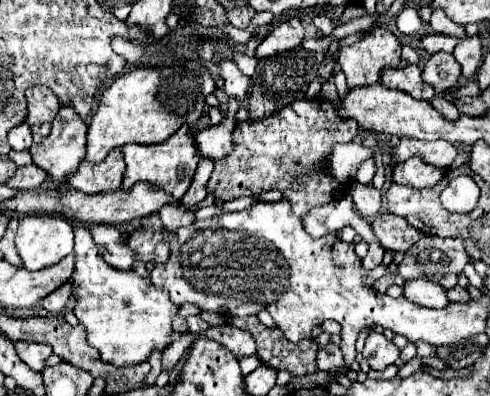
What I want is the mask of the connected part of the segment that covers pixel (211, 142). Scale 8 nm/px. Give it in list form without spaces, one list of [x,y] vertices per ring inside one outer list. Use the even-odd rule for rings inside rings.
[[[229,99],[229,115],[223,119],[223,123],[207,127],[199,131],[193,139],[203,157],[209,159],[223,159],[229,151],[233,151],[233,129],[235,129],[235,113],[239,109],[239,103],[235,99]]]

